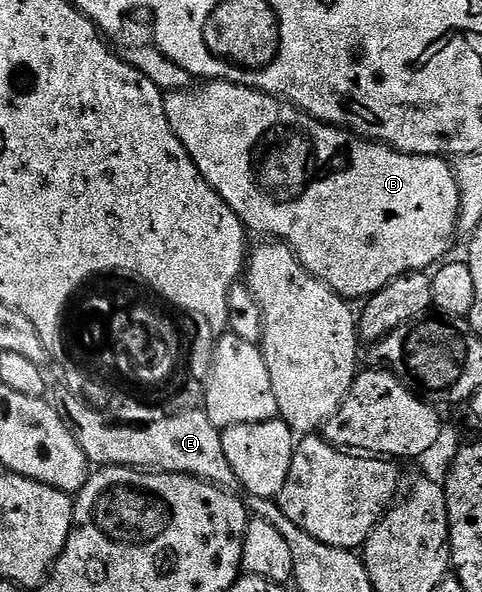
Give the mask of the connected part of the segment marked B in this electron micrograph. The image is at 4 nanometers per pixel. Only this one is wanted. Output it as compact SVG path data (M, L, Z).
M208 81L186 91L170 91L164 96L164 104L170 129L176 134L178 141L182 141L186 153L190 153L198 173L202 173L205 181L220 194L222 201L230 205L232 212L244 222L245 228L249 232L257 231L258 234L264 235L260 237L271 237L273 240L287 243L288 248L295 253L296 260L313 277L321 279L344 299L367 300L398 277L413 271L427 272L435 268L445 258L443 255L451 249L452 238L458 235L460 194L456 175L452 172L452 163L447 158L439 155L403 155L401 151L392 150L386 143L362 139L342 127L329 127L321 119L307 115L306 112L298 110L283 99L276 98L275 95L267 95L265 91L255 91L253 87L239 87L236 83Z

